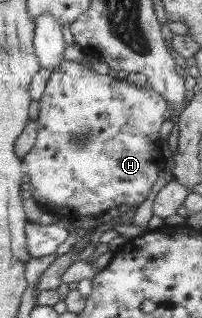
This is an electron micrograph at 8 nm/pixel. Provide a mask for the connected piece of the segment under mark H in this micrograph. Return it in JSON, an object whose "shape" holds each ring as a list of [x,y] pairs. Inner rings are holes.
{"shape":[[[63,61],[61,67],[51,72],[40,96],[35,142],[22,157],[28,176],[25,188],[37,206],[51,214],[76,220],[79,216],[100,215],[122,204],[137,208],[164,166],[164,158],[158,150],[158,130],[162,112],[166,112],[162,97],[148,84],[136,88],[114,75],[96,74],[84,62]]]}

